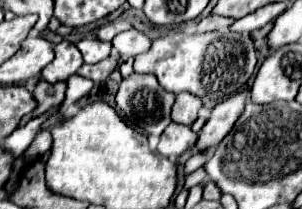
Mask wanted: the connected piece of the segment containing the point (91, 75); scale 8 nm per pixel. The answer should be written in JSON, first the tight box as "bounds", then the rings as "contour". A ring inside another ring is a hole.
{"bounds":[77,53,119,83],"contour":[[[113,53],[111,57],[103,59],[103,61],[95,63],[95,65],[87,65],[87,63],[83,63],[83,65],[79,67],[77,75],[87,77],[87,79],[93,79],[95,83],[97,83],[97,81],[105,81],[105,79],[111,75],[111,71],[115,71],[117,59],[119,59],[119,55],[117,55],[117,53]]]}

